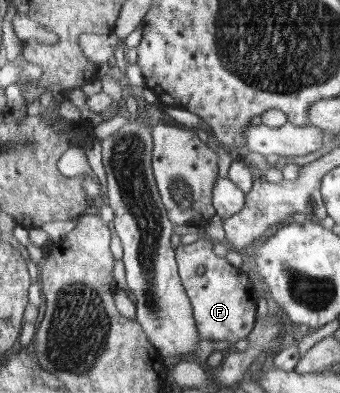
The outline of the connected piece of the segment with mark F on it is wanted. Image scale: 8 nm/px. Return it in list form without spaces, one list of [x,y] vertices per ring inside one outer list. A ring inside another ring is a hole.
[[[202,235],[200,239],[191,244],[182,244],[176,248],[177,263],[179,264],[182,284],[185,286],[186,294],[190,297],[193,305],[194,319],[198,327],[198,333],[202,339],[228,341],[233,345],[233,349],[241,346],[245,338],[256,325],[256,310],[262,307],[260,298],[254,293],[254,287],[248,275],[243,274],[242,269],[234,267],[228,262],[225,256],[218,257],[214,253],[214,244],[216,241]],[[200,267],[205,267],[205,274],[201,277]]]

